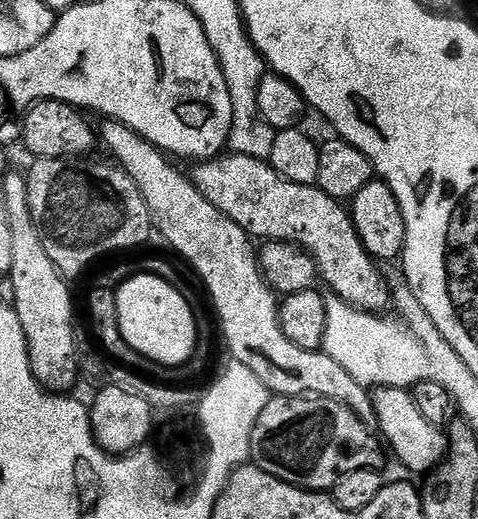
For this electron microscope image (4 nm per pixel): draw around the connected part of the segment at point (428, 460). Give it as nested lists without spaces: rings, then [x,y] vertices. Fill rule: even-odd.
[[[378,389],[372,393],[372,406],[376,412],[375,424],[380,424],[378,433],[386,442],[387,448],[400,460],[404,469],[412,473],[427,475],[436,468],[448,452],[448,439],[441,426],[429,423],[418,412],[418,403],[414,403],[407,389]]]

